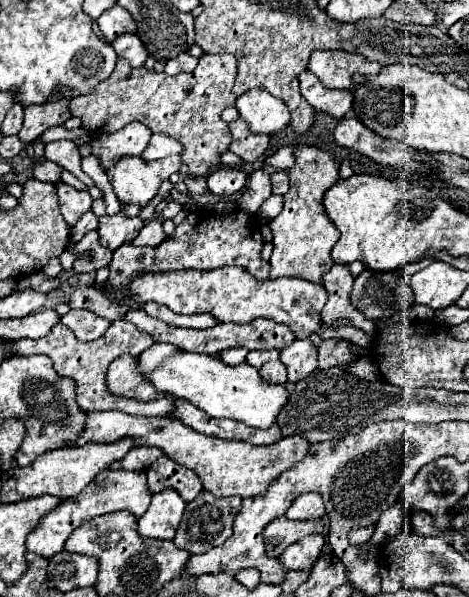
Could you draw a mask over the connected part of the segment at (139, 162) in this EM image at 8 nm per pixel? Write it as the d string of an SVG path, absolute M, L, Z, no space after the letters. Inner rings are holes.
M170 155L164 159L156 159L156 161L144 161L142 157L120 157L114 163L114 167L106 171L110 173L110 183L120 201L132 203L132 205L146 205L150 199L156 197L160 185L168 181L168 177L180 169L180 165L182 165L180 155Z

